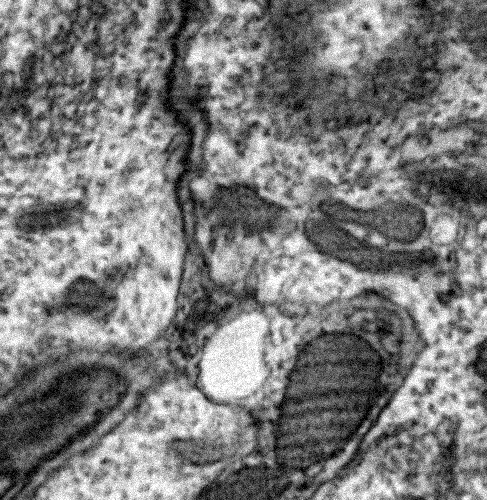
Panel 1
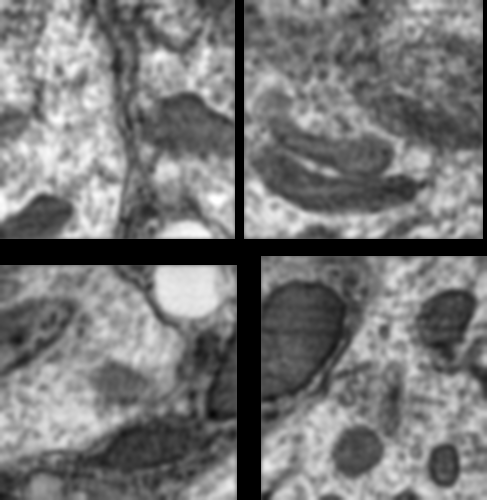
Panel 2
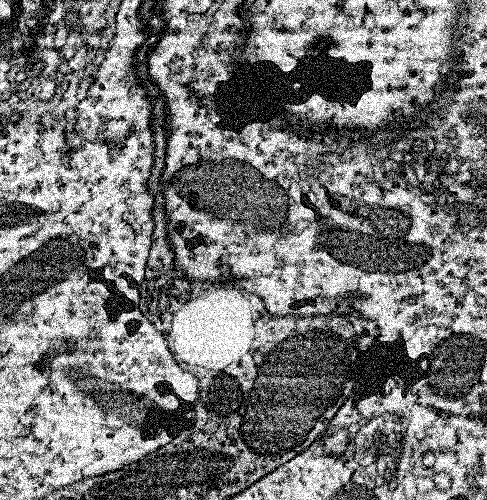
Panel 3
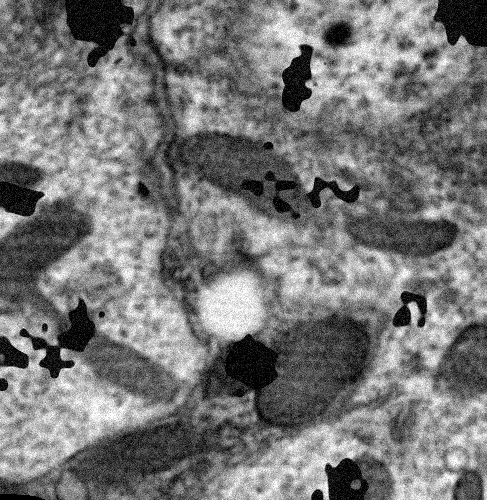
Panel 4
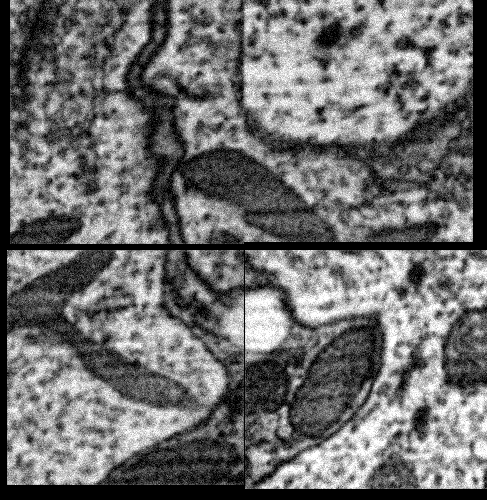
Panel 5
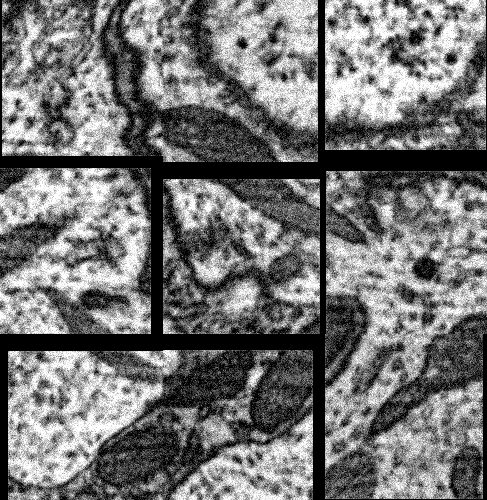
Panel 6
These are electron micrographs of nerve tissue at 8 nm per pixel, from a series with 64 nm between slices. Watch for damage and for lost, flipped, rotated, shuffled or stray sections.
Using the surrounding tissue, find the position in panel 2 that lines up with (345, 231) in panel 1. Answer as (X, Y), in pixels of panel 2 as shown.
(294, 161)

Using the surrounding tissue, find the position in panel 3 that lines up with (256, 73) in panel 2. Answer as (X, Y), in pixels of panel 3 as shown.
(298, 141)

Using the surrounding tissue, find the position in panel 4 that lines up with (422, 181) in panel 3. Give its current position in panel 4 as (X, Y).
(436, 158)

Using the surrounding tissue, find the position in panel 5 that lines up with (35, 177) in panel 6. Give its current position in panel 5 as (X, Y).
(72, 231)

